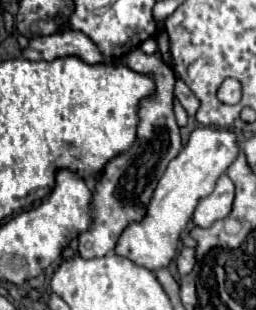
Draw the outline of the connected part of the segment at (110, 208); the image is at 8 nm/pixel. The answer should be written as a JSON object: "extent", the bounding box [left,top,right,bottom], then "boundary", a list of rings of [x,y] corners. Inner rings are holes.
{"extent":[79,46,183,258],"boundary":[[[137,46],[135,50],[131,50],[123,56],[123,62],[133,72],[151,76],[155,82],[155,92],[145,96],[139,104],[139,110],[137,110],[139,124],[137,124],[135,144],[127,152],[121,152],[115,158],[111,158],[107,162],[107,166],[103,168],[99,180],[93,186],[93,190],[95,190],[95,194],[93,194],[93,206],[95,206],[93,228],[79,236],[79,254],[83,258],[97,258],[97,256],[109,254],[115,248],[117,238],[123,232],[123,228],[131,220],[141,220],[141,216],[145,216],[145,206],[147,206],[159,178],[163,176],[167,164],[183,148],[181,136],[179,136],[179,126],[177,126],[177,120],[173,114],[175,76],[173,76],[173,70],[165,64],[161,52],[155,50],[153,54],[145,54],[141,50],[141,46]]]}

